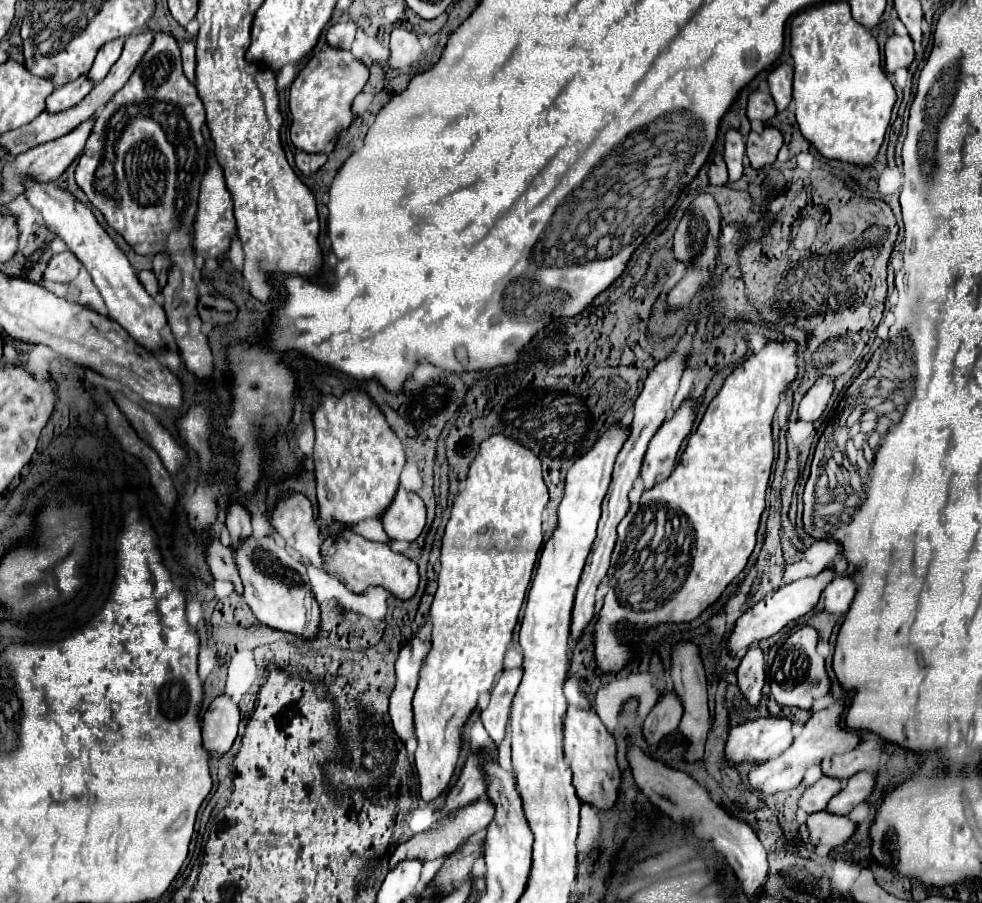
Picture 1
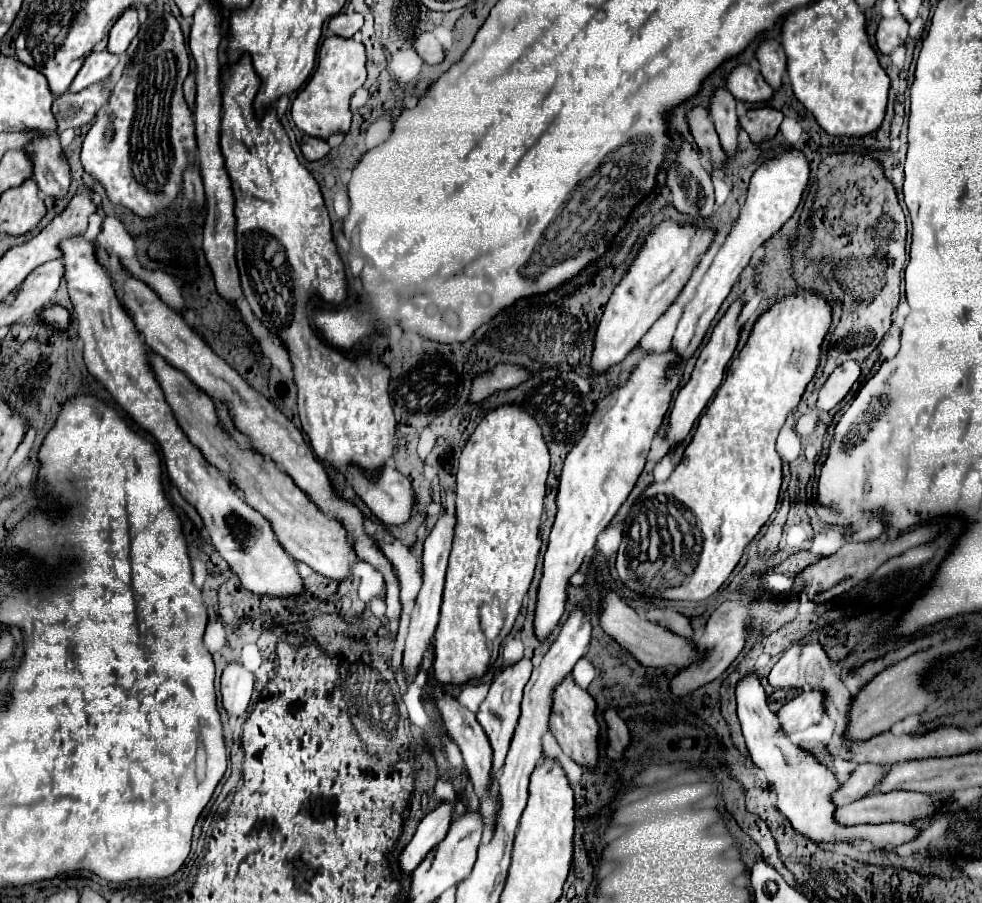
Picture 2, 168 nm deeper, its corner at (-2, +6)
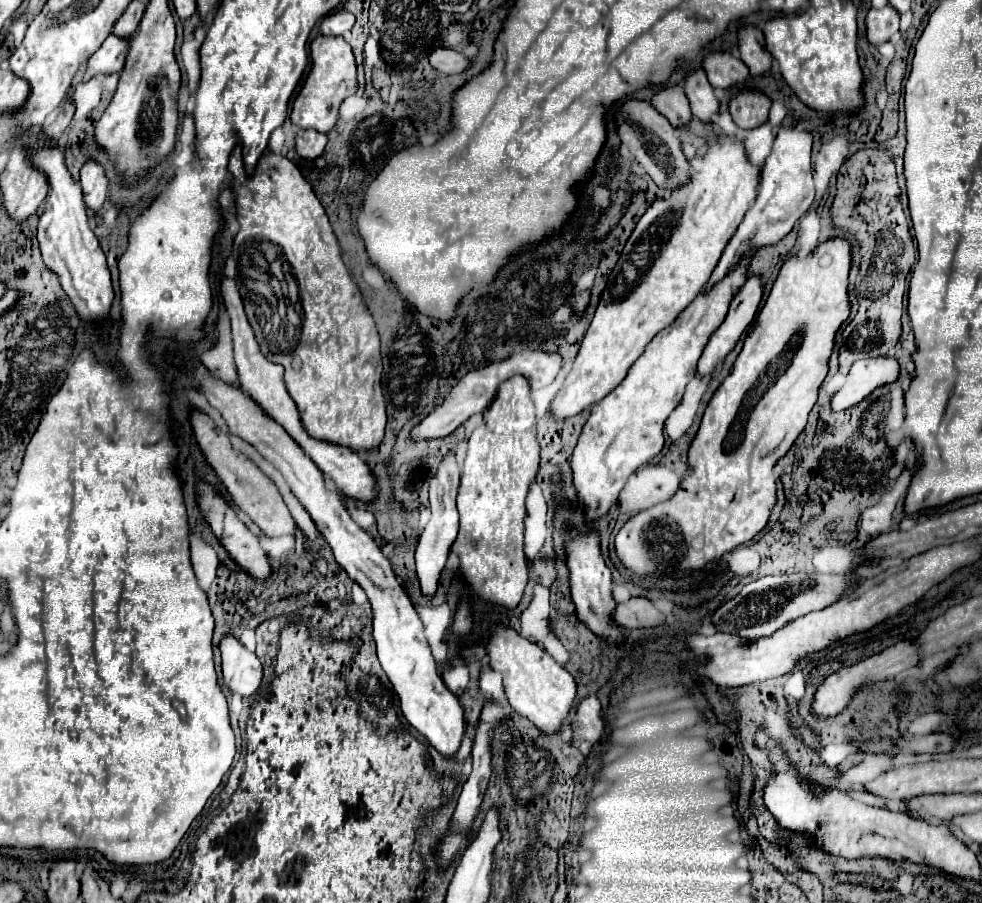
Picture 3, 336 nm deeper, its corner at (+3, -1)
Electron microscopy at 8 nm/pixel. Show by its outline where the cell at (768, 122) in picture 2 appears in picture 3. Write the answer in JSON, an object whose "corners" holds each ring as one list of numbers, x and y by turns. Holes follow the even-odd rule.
{"corners":[[748,88,748,90,740,90,740,92,732,94,730,114,740,128,750,130,750,128,756,128,762,122,766,122,770,104,772,104,772,100,766,94]]}

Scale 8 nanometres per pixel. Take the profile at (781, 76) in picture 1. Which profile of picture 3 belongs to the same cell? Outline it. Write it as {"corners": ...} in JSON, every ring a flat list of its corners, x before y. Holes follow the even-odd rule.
{"corners":[[742,26,738,28,738,50,742,62,748,66,752,76,758,76,772,66,772,56,766,50,764,34,762,30,754,26]]}

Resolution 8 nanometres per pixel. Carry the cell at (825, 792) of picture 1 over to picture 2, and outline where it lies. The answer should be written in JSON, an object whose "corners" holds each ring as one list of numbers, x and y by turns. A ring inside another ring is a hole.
{"corners":[[857,765,855,771,841,783,841,787,833,793,833,803,847,805,851,801,857,801,865,795,871,795,875,791,875,785,883,779,885,769,881,765]]}

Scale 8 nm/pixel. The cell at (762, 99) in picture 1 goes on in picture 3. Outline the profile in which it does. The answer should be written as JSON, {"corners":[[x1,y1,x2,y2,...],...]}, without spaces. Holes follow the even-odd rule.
{"corners":[[708,52,702,60,702,68,706,70,710,84,718,88,728,88,748,78,744,62,734,58,730,52]]}

